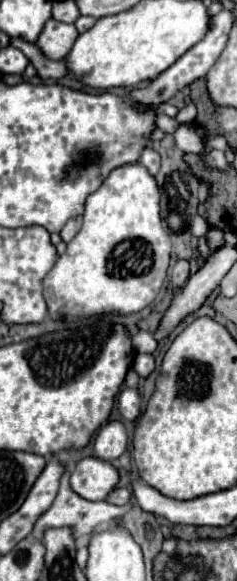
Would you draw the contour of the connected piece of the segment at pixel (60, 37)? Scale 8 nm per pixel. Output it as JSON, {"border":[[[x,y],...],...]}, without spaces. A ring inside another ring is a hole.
{"border":[[[49,19],[45,23],[45,29],[43,29],[37,45],[45,53],[45,57],[63,59],[71,51],[77,37],[79,37],[79,31],[75,25]]]}

